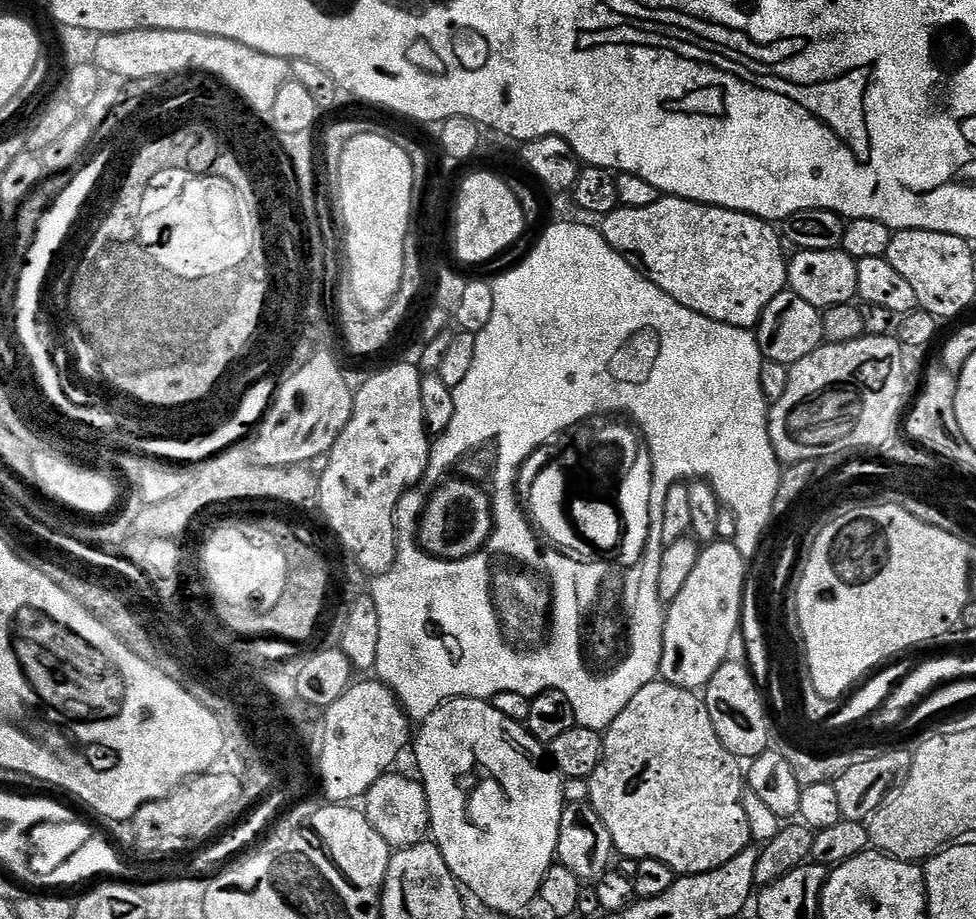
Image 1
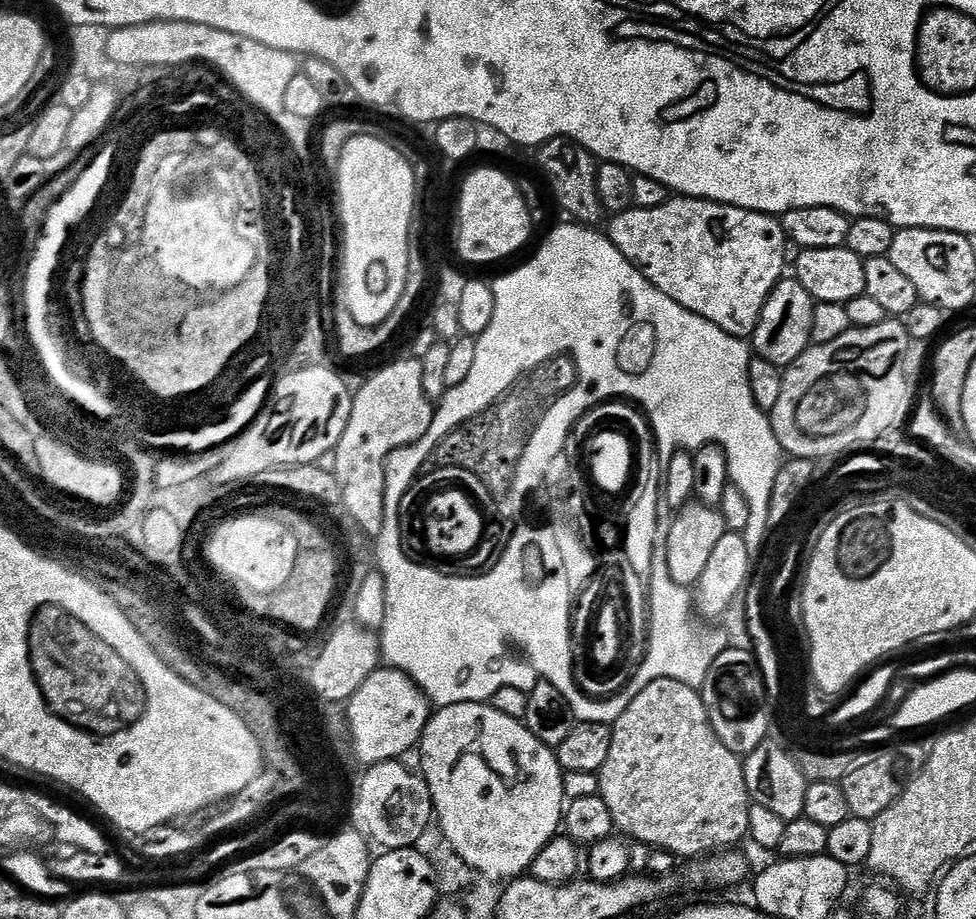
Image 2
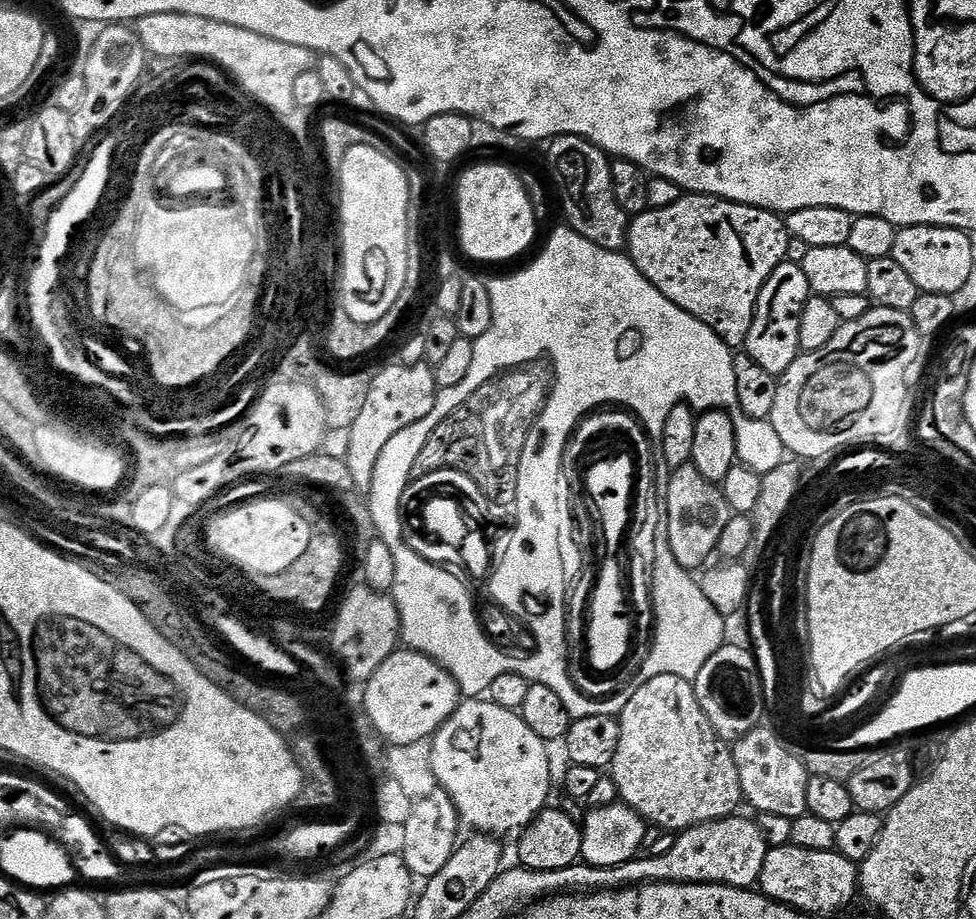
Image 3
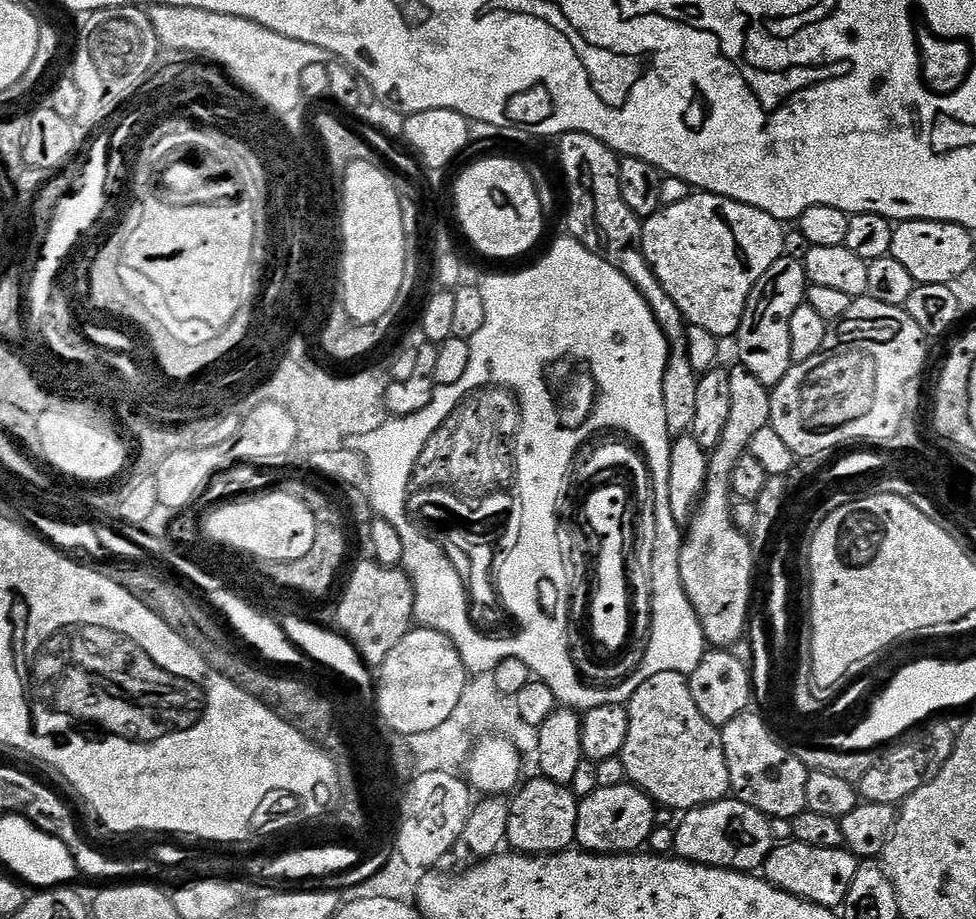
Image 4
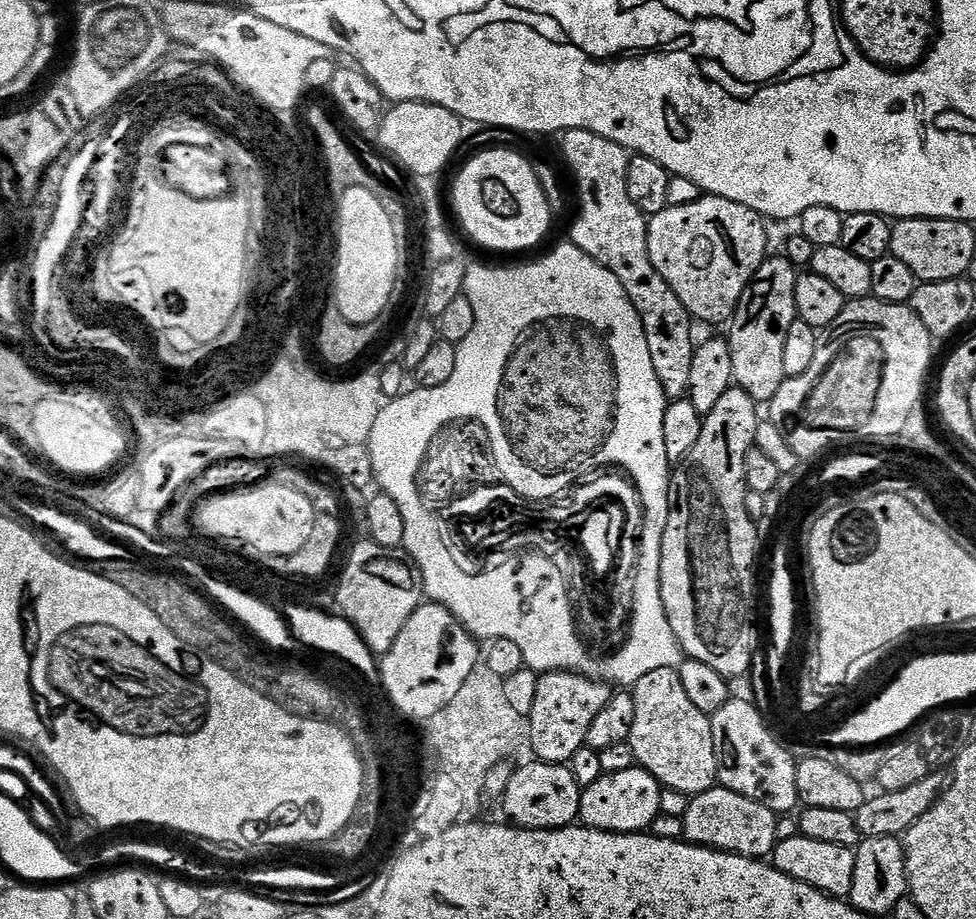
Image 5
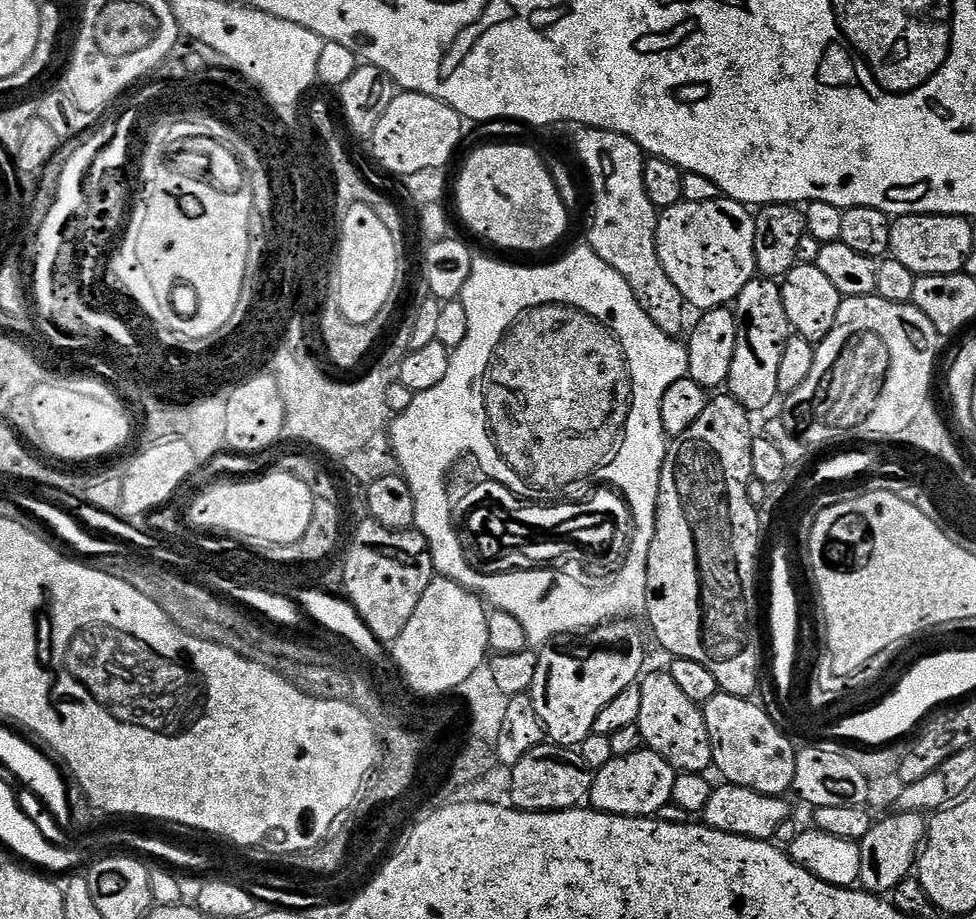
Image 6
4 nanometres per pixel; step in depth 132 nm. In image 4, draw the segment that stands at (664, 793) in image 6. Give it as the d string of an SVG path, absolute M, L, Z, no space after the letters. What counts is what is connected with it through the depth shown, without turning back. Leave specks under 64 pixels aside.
M631 782L595 788L589 796L580 800L576 844L585 852L599 852L602 856L639 853L656 827L657 811L654 801Z

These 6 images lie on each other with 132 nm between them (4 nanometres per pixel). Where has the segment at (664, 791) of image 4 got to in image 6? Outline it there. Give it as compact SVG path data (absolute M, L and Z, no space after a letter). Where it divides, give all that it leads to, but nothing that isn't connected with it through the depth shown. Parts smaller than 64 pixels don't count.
M671 671L650 672L643 677L640 684L642 714L639 725L645 745L653 752L662 754L662 758L666 758L666 762L670 762L677 773L707 773L707 768L711 769L713 762L703 707L686 698L686 693L678 687L678 682L674 682Z

